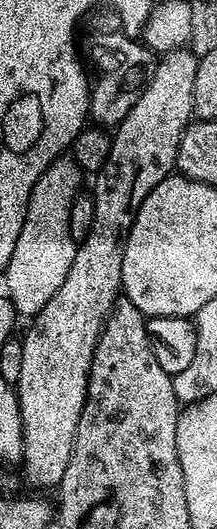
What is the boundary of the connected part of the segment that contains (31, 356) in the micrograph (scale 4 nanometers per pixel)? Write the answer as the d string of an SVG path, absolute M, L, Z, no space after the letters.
M178 47L166 56L159 58L154 65L154 75L140 91L140 101L132 105L128 117L118 124L113 132L111 151L94 180L94 220L92 229L74 248L72 269L68 269L68 277L64 277L64 285L52 293L52 301L40 309L38 315L29 320L30 328L21 336L24 349L24 361L20 365L20 377L16 384L18 392L18 408L22 418L22 479L30 487L57 488L64 477L64 469L68 469L68 457L74 452L76 441L76 425L80 425L80 413L84 409L86 390L88 389L88 373L92 365L92 357L96 349L96 341L102 332L108 313L120 298L122 289L122 266L124 265L124 249L128 241L128 233L136 221L136 213L140 205L144 205L144 197L160 185L166 176L175 170L180 149L180 137L195 118L194 90L196 89L196 69L199 56Z

